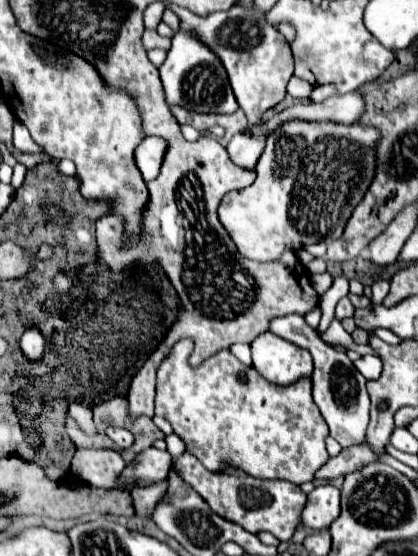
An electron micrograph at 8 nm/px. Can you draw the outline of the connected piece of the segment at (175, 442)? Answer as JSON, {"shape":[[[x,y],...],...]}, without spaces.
{"shape":[[[177,434],[165,436],[165,442],[167,444],[167,450],[168,452],[171,452],[171,456],[173,456],[173,458],[177,458],[179,454],[183,454],[183,452],[185,452],[185,446],[183,446],[183,442],[181,442],[181,438],[179,438]]]}

